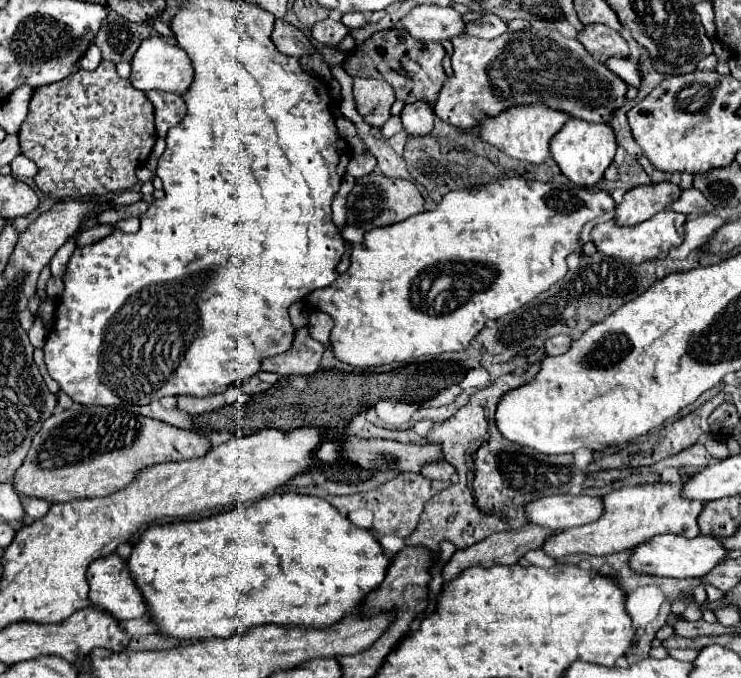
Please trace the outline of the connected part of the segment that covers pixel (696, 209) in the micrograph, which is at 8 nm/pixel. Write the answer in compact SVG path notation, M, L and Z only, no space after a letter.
M695 188L683 190L681 198L677 202L673 202L671 208L675 212L681 212L681 214L709 214L709 212L715 210L715 206Z

